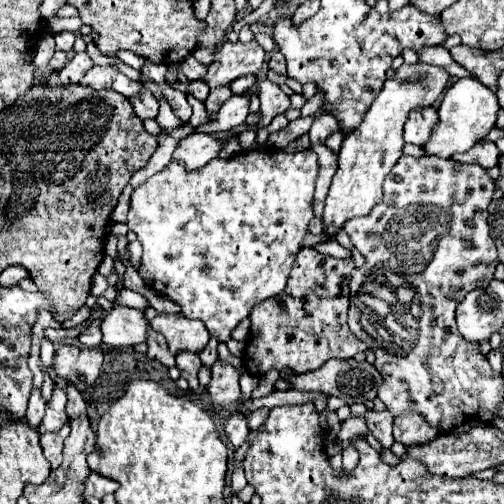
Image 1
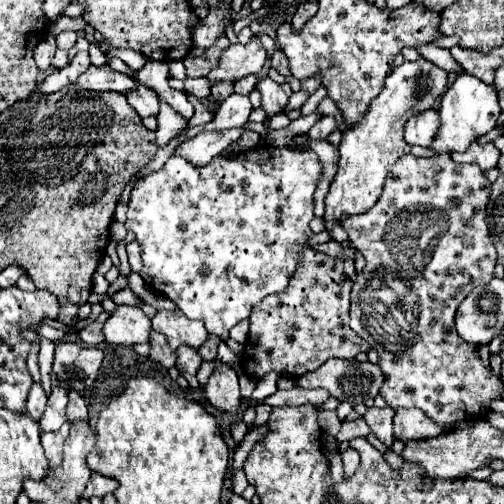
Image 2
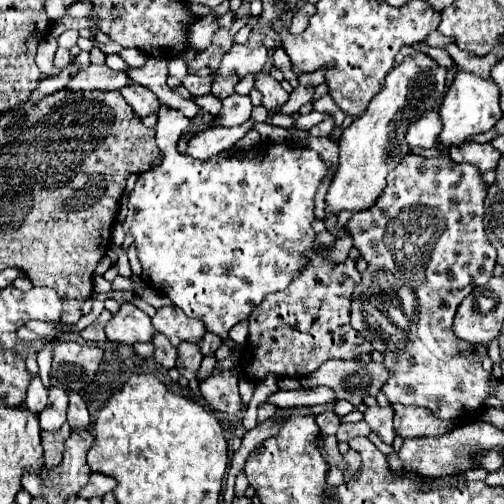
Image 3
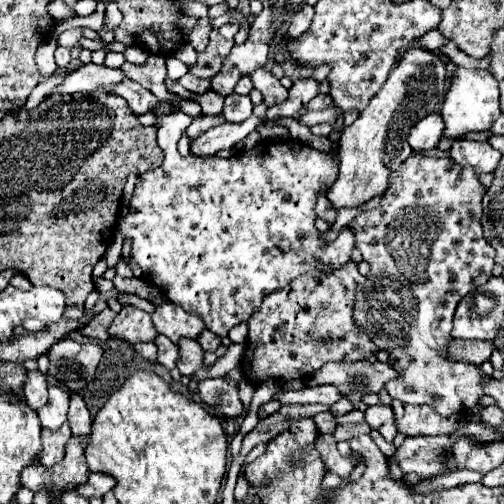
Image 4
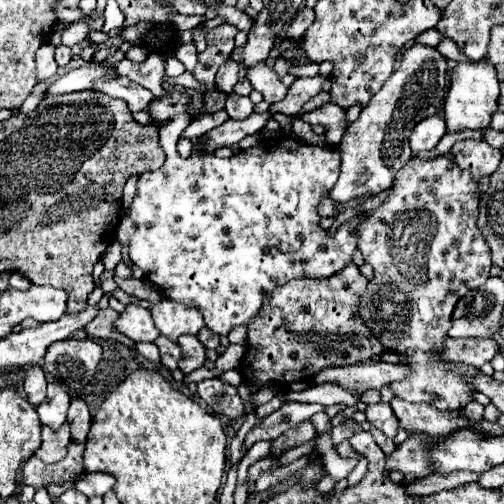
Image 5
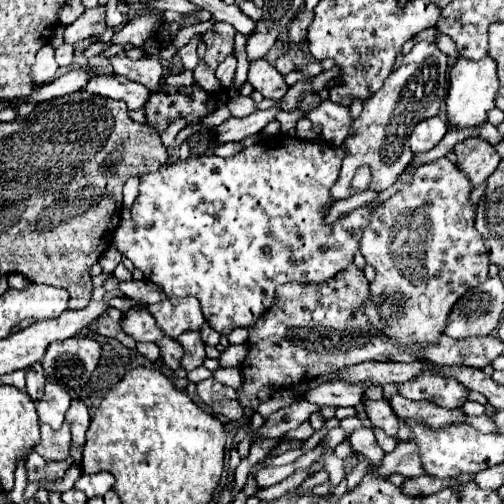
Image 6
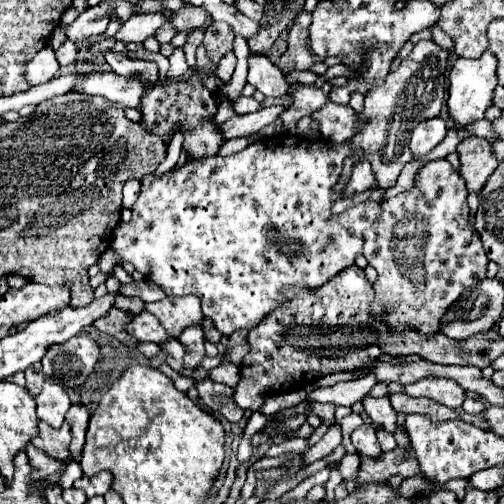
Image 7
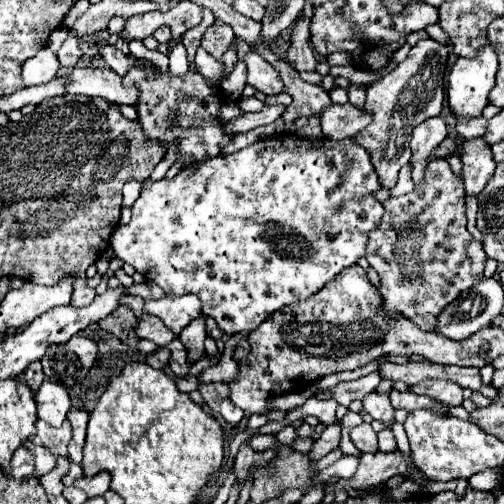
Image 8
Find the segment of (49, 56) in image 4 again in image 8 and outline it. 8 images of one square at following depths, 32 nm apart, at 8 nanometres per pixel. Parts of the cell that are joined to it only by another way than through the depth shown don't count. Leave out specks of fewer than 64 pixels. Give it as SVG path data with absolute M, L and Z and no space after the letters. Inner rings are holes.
M44 46L34 58L30 58L26 64L24 64L24 70L22 70L22 78L24 78L24 84L26 86L36 86L36 84L44 84L44 82L50 82L56 72L58 72L60 64L58 64L58 58L56 54Z

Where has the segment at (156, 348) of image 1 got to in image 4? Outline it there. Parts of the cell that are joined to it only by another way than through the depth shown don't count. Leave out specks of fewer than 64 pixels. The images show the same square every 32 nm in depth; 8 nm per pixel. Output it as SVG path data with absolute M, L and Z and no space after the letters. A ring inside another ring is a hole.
M162 334L156 336L154 344L158 346L158 358L156 358L158 364L166 366L168 370L176 368L176 362L178 362L178 346L172 344L172 342L170 342L166 336L162 336Z

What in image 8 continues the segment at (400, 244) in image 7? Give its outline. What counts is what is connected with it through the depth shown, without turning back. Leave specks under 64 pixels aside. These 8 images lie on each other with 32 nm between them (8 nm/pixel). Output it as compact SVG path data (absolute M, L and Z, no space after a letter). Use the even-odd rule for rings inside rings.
M436 158L424 170L422 186L418 188L420 198L400 198L392 200L392 208L384 208L384 216L372 232L368 232L366 260L378 272L380 284L378 294L382 306L392 314L402 314L406 320L412 320L420 330L432 332L436 328L436 316L460 296L462 290L472 288L484 278L486 254L482 244L472 238L466 230L466 190L462 178L458 178L450 164L444 158Z

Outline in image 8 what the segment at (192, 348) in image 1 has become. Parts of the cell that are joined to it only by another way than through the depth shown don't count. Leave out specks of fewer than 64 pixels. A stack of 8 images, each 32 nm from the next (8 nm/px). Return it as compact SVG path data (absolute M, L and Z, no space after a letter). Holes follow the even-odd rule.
M192 294L184 296L164 296L160 300L148 300L144 304L144 312L158 316L164 326L168 326L176 336L186 328L196 316L202 316L200 300Z

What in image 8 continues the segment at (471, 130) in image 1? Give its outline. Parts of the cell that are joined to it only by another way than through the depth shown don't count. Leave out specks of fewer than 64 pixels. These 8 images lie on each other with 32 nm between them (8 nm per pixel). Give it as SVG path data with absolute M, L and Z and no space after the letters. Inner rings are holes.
M484 46L476 58L458 58L448 76L448 106L456 118L476 118L490 104L488 94L496 84L498 56L492 46Z

